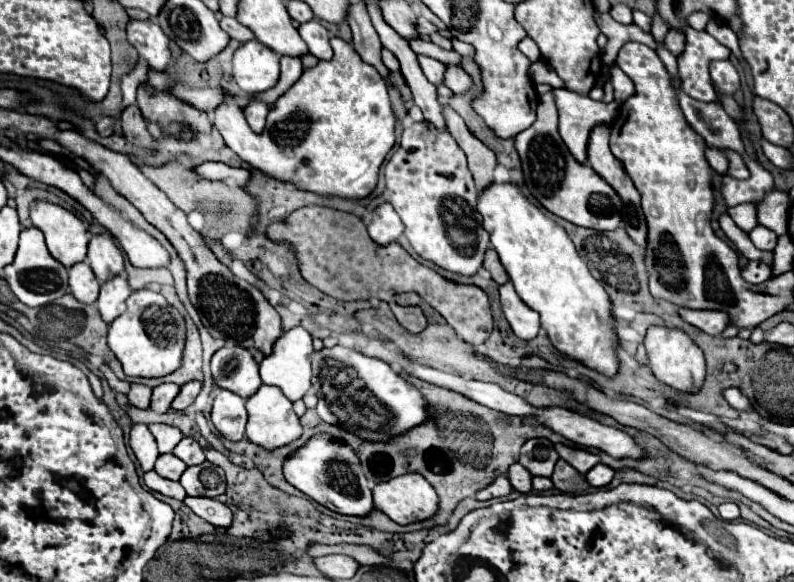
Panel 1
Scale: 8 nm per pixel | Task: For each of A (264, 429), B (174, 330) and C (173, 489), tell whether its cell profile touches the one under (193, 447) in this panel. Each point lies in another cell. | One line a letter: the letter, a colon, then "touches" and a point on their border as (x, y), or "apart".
A: apart
B: apart
C: apart

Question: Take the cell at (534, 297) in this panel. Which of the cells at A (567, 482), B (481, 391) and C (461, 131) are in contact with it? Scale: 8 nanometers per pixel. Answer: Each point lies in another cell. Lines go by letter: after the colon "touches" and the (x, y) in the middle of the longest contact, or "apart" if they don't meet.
A: apart
B: apart
C: touches (485, 187)

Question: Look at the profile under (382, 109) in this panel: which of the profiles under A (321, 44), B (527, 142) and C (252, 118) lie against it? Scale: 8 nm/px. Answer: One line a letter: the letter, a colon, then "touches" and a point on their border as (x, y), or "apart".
A: touches (332, 50)
B: apart
C: touches (250, 126)

